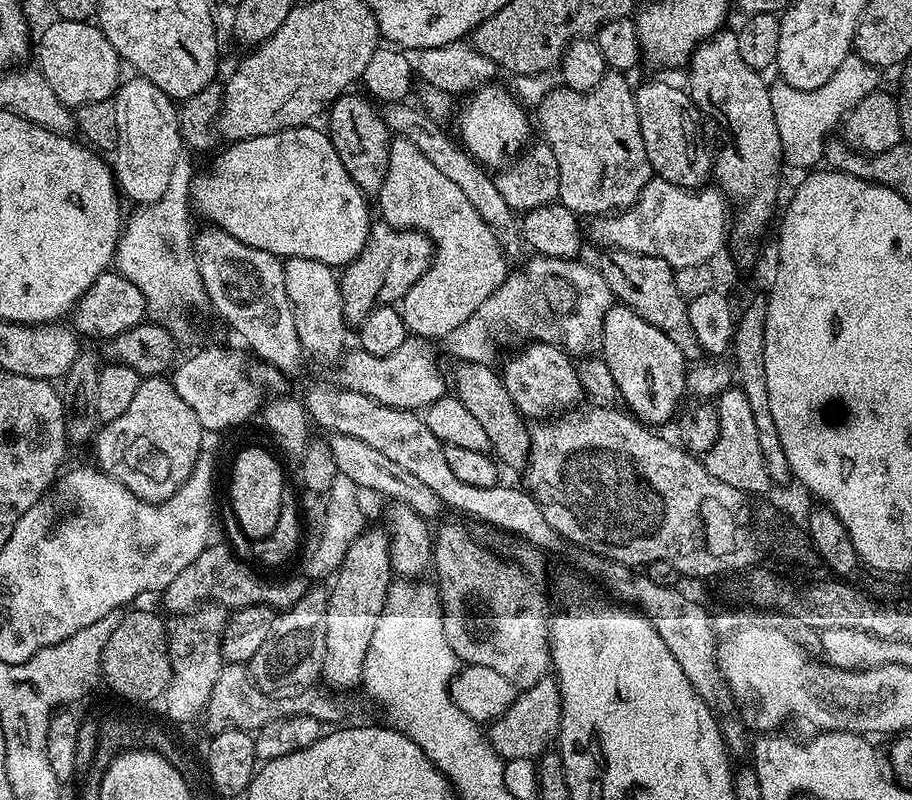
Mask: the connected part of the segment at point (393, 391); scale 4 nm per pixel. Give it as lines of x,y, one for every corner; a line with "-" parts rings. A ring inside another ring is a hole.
409,338
402,342
402,346
398,346
398,350
394,350
394,354
385,356
375,356
359,350
349,351
339,365
339,383
391,408
427,409
439,396
445,395
446,376
440,373
439,366
424,353
424,347
426,344
423,339

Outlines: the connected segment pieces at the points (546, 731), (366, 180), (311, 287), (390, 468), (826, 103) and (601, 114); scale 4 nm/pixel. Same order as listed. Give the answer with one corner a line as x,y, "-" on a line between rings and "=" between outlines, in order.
549,674
534,682
534,686
523,689
509,709
487,725
486,735
501,760
535,761
557,743
560,735
560,716
563,713
560,681
555,675
=
364,94
352,95
339,96
331,108
327,109
326,131
334,142
334,150
338,150
338,158
342,158
342,166
346,166
346,174
354,178
364,193
376,194
386,178
390,162
390,133
380,117
377,105
371,99
=
289,256
283,261
283,265
286,298
294,314
294,330
298,330
301,349
320,360
339,361
346,352
344,343
348,340
350,326
344,320
337,273
329,265
310,258
=
336,433
331,435
329,444
337,473
350,478
350,482
354,482
357,489
369,488
370,491
377,492
380,496
390,496
391,501
406,504
425,518
433,518
432,516
442,511
442,503
434,490
430,490
418,478
414,478
414,474
402,470
398,462
393,462
391,458
386,458
386,454
374,450
374,446
366,446
366,442
362,442
359,438
350,438
=
850,54
834,70
830,82
817,88
795,88
783,82
776,82
769,87
770,106
774,110
774,122
778,126
780,151
785,165
792,168
812,170
816,163
824,160
824,146
828,131
839,125
844,117
852,111
853,106
866,94
877,91
881,87
881,69
868,64
861,56
=
608,70
594,90
579,92
561,86
546,94
535,109
544,131
543,143
554,150
554,159
558,161
559,203
565,204
577,217
595,218
630,207
642,194
646,182
653,179
654,173
646,158
646,142
642,142
634,84
628,79
623,72

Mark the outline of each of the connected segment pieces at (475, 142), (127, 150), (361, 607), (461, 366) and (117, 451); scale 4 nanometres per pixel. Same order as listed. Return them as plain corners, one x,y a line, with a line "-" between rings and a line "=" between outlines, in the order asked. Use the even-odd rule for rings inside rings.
493,82
477,88
465,99
468,101
460,112
459,143
479,165
488,170
499,169
509,159
508,152
519,153
530,140
525,105
507,87
499,88
498,85
=
136,74
133,77
133,80
125,79
116,89
114,111
118,114
118,146
110,164
114,169
119,191
125,197
128,195
133,200
133,205
139,206
158,202
158,198
166,194
166,186
170,186
170,174
174,171
174,164
178,161
185,142
180,136
180,113
174,101
145,76
=
383,527
360,533
360,537
348,545
344,561
334,573
326,606
326,662
322,666
322,680
333,690
359,689
362,684
362,666
366,662
366,650
378,618
382,618
382,606
386,606
388,591
394,579
390,562
390,542
=
459,361
455,365
452,376
450,372
450,384
454,387
454,395
474,414
475,420
486,430
488,447
498,457
499,463
505,469
523,469
528,462
530,446
532,445
532,433
526,423
526,417
514,406
514,398
510,398
510,390
506,390
503,375
495,372
495,367
476,362
=
167,375
146,376
141,379
130,407
126,409
126,414
122,414
122,418
107,421
95,433
94,445
96,444
97,460
95,463
101,472
114,478
122,486
126,486
130,494
151,504
160,504
170,499
192,473
196,459
202,454
203,448
200,447
204,444
204,436
206,437
206,430
198,422
198,414
194,414
194,410
190,410
190,406
182,402
178,390
174,390
171,379

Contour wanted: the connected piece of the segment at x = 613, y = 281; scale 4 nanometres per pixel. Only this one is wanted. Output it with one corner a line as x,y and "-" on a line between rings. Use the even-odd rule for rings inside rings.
610,248
599,253
598,267
602,278
606,278
606,286
610,286
613,297
638,314
638,318
646,318
650,326
658,326
678,350
682,350
685,360
696,362
702,353
698,346
698,338
694,338
694,329
690,327
688,301
678,294
676,273
662,258
654,258
646,254
638,254
621,248

